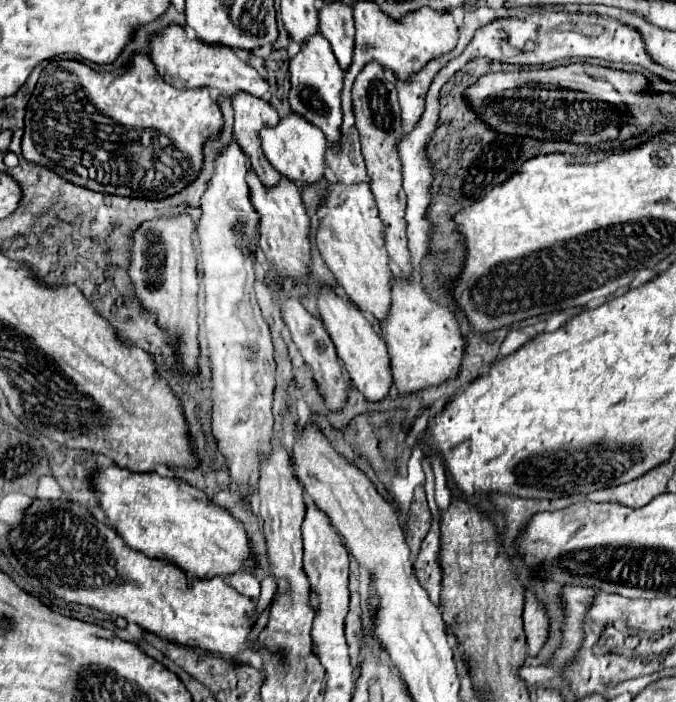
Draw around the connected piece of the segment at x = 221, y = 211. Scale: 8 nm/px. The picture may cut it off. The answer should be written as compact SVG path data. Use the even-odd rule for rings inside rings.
M236 140L222 148L214 162L214 174L208 182L206 192L200 198L200 220L198 220L198 236L200 236L200 270L202 270L202 288L204 288L204 318L200 336L206 340L208 358L212 364L212 434L216 440L218 450L226 458L230 482L236 486L236 496L250 504L252 496L256 494L254 482L260 476L260 464L272 452L270 438L272 438L272 392L274 392L274 348L270 340L268 324L262 316L262 310L256 300L254 292L254 262L252 258L244 256L242 250L236 246L236 238L232 234L232 226L240 224L244 234L248 236L250 244L256 246L256 226L258 214L250 204L250 190L244 180L246 176L246 156Z

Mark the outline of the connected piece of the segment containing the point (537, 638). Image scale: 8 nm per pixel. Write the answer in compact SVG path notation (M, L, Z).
M532 592L526 594L524 604L524 632L528 638L528 654L536 656L542 644L548 638L548 618L542 604L534 598Z

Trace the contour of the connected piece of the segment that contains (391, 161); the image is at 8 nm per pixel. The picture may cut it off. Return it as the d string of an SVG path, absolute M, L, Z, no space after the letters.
M372 62L362 68L362 72L356 76L352 86L352 106L356 116L356 130L360 134L362 142L362 156L366 162L366 172L370 176L370 190L374 194L378 216L384 224L384 240L390 258L400 266L402 274L408 276L410 272L410 256L406 248L406 220L404 220L404 208L406 208L406 194L402 190L402 172L400 172L400 158L396 152L396 142L404 136L400 128L400 106L396 98L396 86L390 82L384 74L384 68L380 64Z

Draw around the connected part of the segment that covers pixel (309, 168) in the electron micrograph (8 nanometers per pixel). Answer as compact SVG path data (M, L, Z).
M290 112L286 118L282 118L276 126L264 126L260 132L262 138L262 150L270 164L284 174L286 178L294 180L296 184L302 182L316 182L324 176L324 152L326 152L326 136L320 132L320 128L308 124L304 116L298 116L296 112Z

